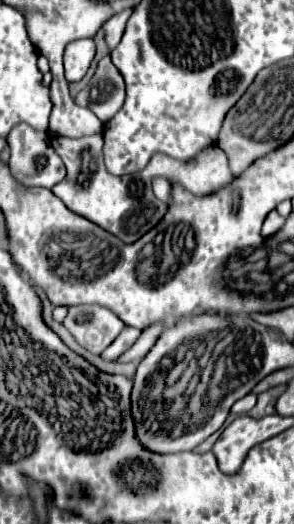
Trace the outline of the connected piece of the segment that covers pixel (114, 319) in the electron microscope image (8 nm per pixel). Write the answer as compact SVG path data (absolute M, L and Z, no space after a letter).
M71 306L63 324L81 346L95 354L101 354L125 328L119 316L101 306Z

